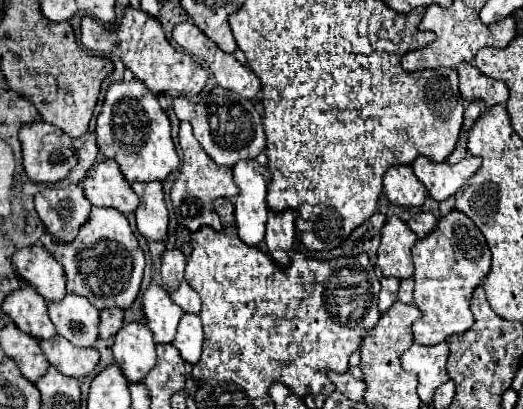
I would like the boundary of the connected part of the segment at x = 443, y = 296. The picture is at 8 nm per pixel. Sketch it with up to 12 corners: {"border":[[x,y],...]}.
{"border":[[459,210],[413,246],[417,344],[471,328],[491,266]]}

